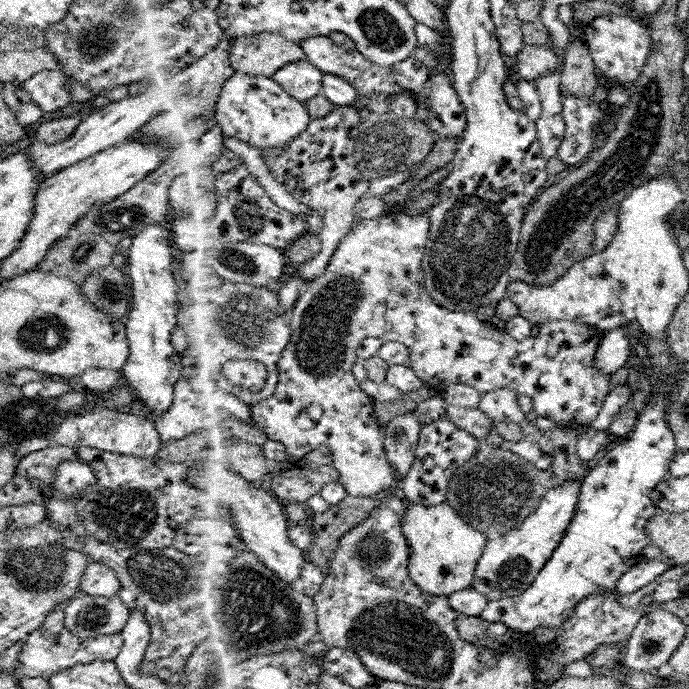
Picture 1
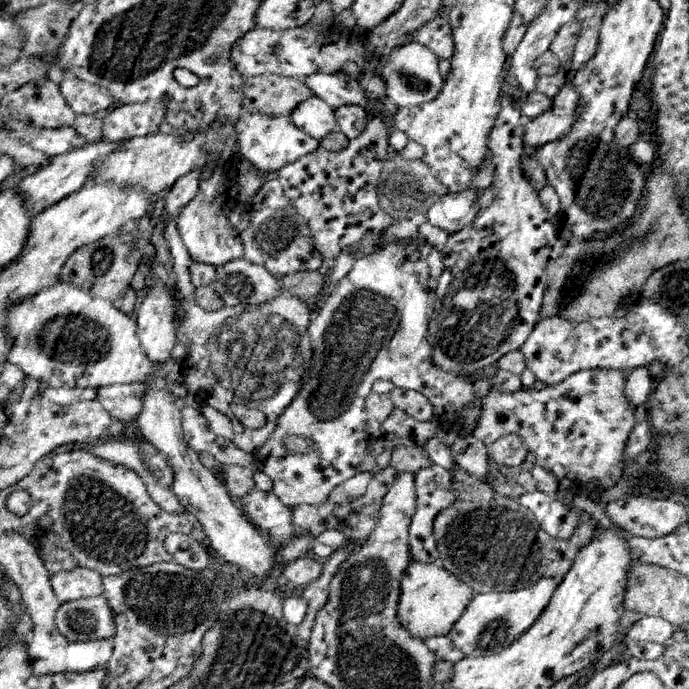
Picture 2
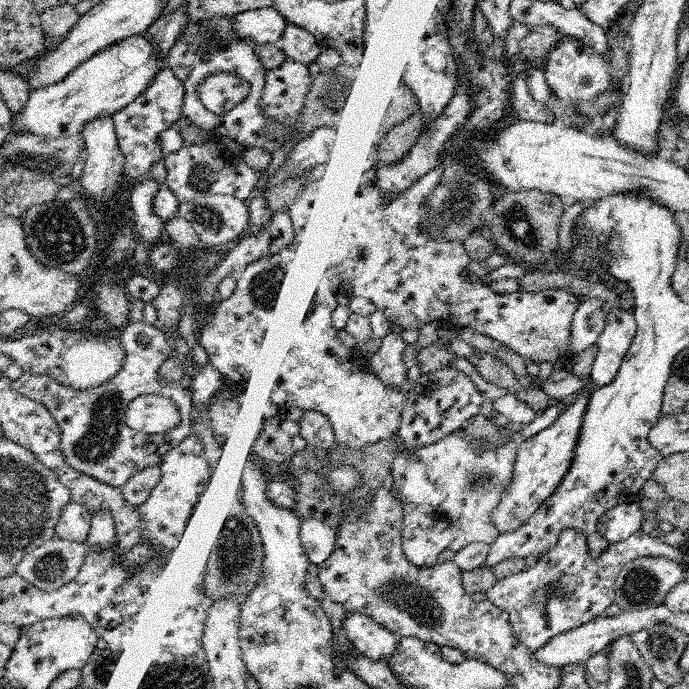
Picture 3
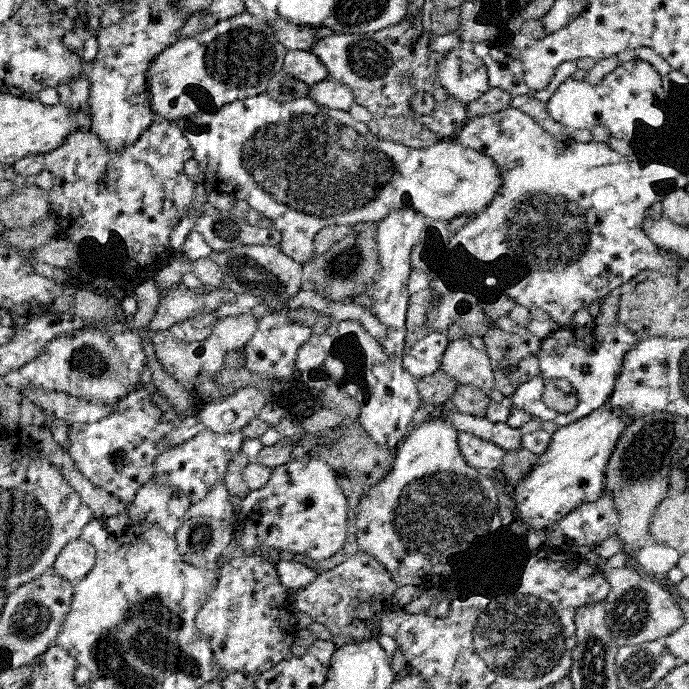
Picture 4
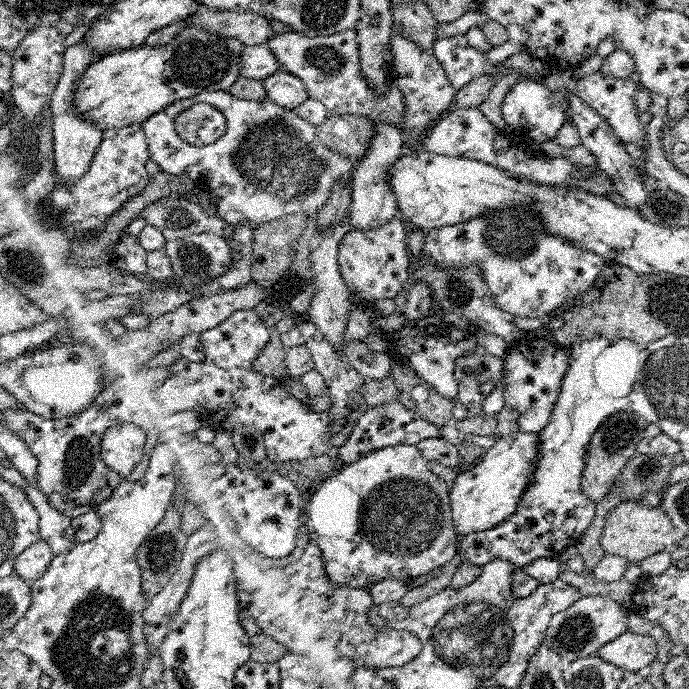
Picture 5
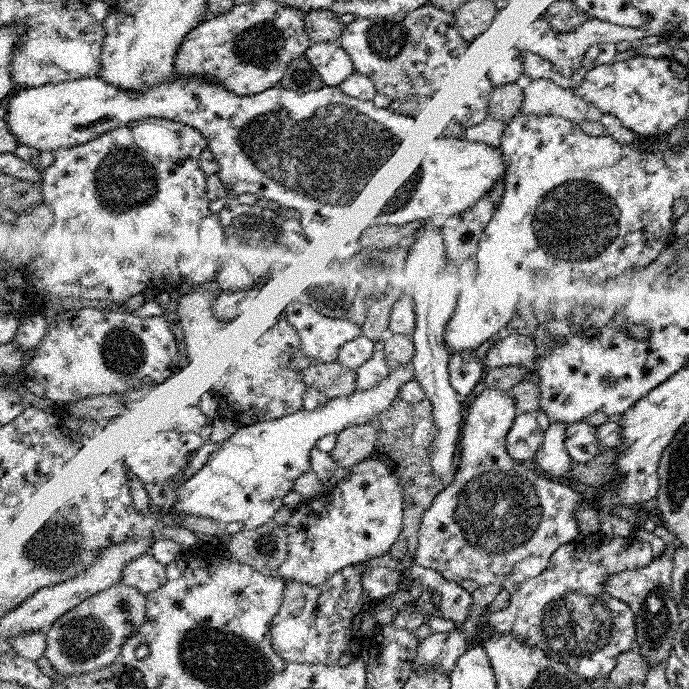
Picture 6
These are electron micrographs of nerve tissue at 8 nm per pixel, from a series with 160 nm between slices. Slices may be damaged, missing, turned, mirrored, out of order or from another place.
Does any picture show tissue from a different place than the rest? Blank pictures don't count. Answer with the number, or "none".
none

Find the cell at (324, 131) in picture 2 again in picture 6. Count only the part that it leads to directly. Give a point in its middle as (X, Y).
(334, 66)

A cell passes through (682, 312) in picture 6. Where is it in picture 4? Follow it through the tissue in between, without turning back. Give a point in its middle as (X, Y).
(591, 358)

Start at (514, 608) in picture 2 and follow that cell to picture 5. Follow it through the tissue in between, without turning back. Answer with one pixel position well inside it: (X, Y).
(488, 494)

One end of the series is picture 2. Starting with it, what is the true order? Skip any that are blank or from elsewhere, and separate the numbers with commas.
2, 1, 3, 5, 4, 6

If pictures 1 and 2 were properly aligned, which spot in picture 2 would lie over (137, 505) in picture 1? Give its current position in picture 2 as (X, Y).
(132, 518)

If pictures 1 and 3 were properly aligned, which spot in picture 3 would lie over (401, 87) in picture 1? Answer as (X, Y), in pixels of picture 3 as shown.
(351, 29)

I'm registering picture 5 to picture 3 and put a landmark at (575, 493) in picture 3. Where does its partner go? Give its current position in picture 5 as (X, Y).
(507, 538)

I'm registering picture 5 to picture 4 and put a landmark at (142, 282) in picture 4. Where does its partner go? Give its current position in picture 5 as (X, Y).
(103, 275)

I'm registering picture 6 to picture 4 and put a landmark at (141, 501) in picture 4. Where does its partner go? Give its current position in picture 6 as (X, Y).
(198, 514)

